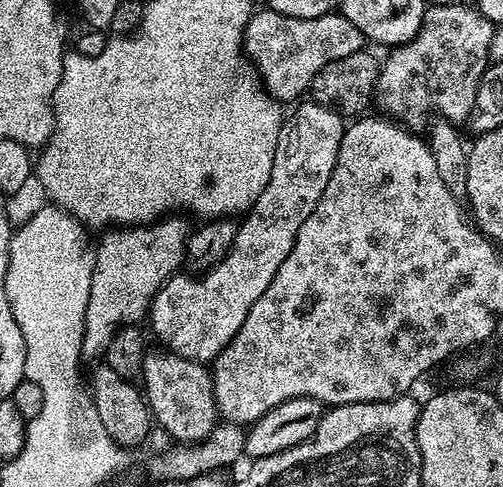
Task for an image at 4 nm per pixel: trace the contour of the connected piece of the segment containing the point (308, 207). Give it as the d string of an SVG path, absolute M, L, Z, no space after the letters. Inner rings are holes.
M303 101L298 104L299 108L295 112L288 114L283 121L283 128L277 137L277 153L273 161L273 173L269 173L269 185L265 185L265 189L261 193L261 197L251 206L250 211L246 212L245 218L239 223L239 232L237 237L231 243L231 249L227 252L227 256L223 258L221 263L206 268L202 272L200 279L190 279L184 273L176 273L164 283L160 291L158 291L151 300L149 308L149 320L151 319L151 331L155 335L159 335L159 339L164 343L164 348L170 349L176 356L181 359L193 359L198 363L210 364L221 353L221 349L225 349L229 345L229 341L233 341L233 337L237 333L237 329L241 329L241 325L245 321L245 317L249 313L249 309L253 309L253 301L257 301L257 297L261 297L261 293L265 293L265 289L269 289L269 285L273 281L273 277L277 273L277 269L281 269L281 261L285 261L285 257L289 257L289 253L295 244L297 237L297 229L301 229L301 225L305 225L305 217L309 217L309 213L313 213L313 209L317 205L317 201L321 201L321 193L325 193L325 185L329 185L329 177L333 173L333 165L337 165L337 153L341 149L341 137L345 130L344 116L338 111L329 109L325 105L314 101Z

